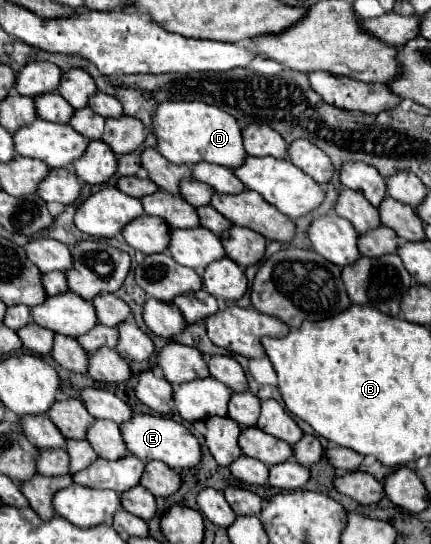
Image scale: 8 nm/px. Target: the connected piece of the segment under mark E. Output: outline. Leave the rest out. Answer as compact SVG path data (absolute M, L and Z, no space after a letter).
M134 413L132 419L120 427L120 431L122 431L128 453L140 459L158 459L158 461L164 461L172 469L190 469L200 463L202 451L200 451L198 439L184 425L168 417L150 415L150 413Z

